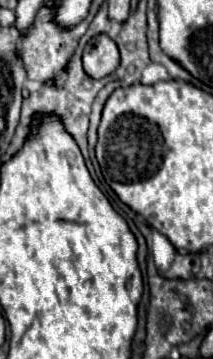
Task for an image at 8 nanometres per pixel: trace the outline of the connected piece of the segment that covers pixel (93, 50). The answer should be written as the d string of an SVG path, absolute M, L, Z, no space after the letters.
M99 34L89 40L83 52L83 68L91 78L105 78L119 66L117 44L107 36Z

